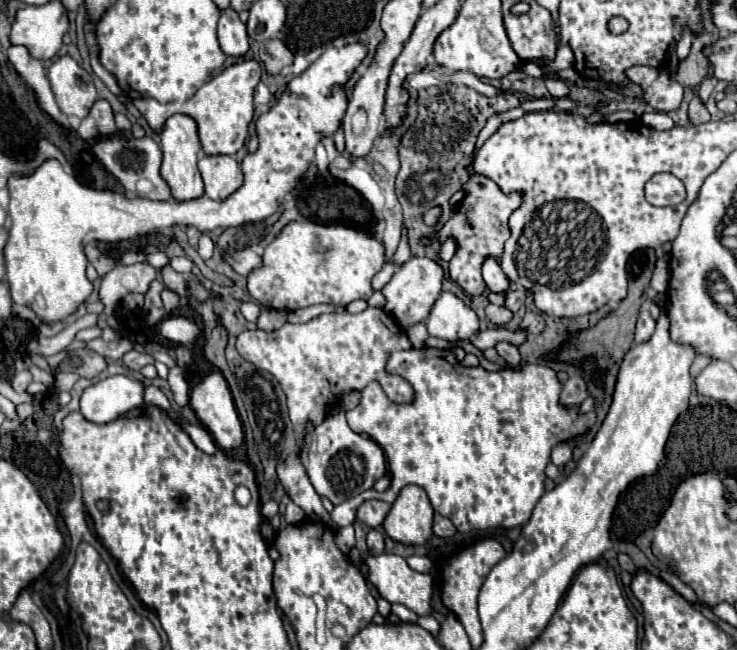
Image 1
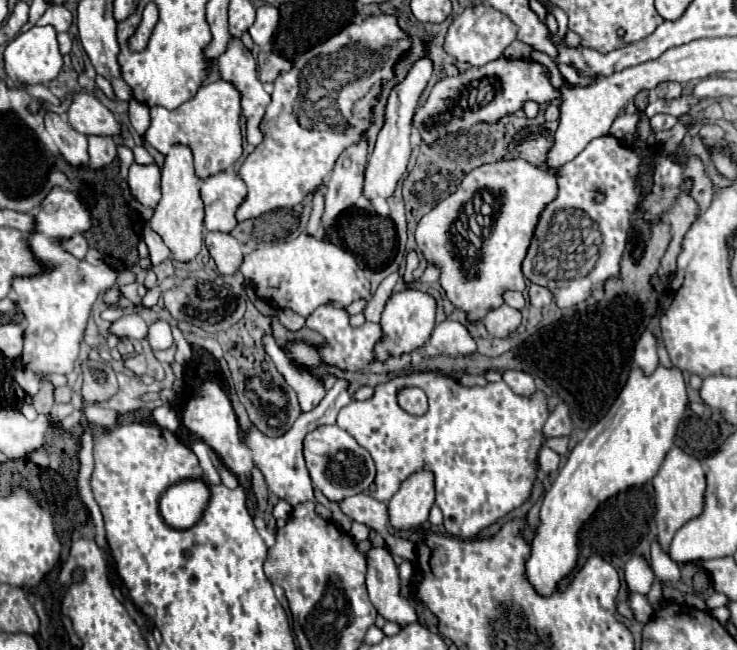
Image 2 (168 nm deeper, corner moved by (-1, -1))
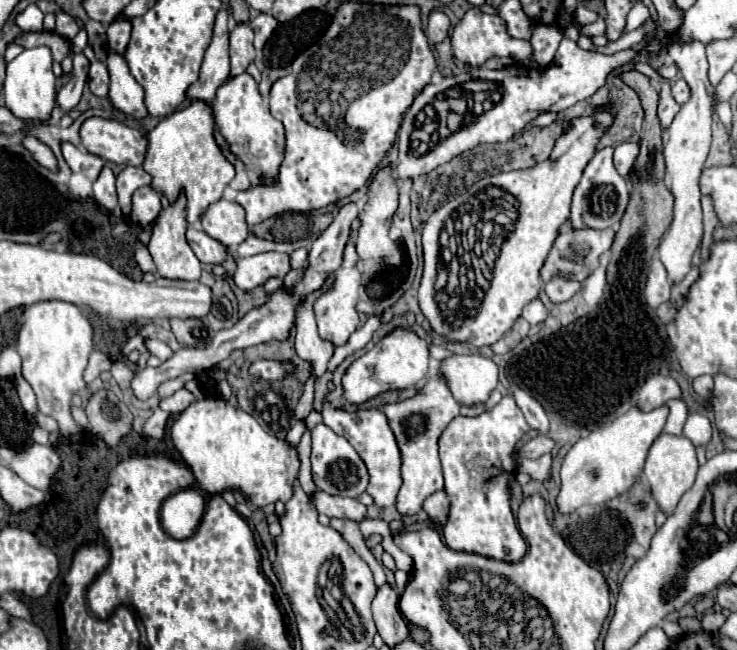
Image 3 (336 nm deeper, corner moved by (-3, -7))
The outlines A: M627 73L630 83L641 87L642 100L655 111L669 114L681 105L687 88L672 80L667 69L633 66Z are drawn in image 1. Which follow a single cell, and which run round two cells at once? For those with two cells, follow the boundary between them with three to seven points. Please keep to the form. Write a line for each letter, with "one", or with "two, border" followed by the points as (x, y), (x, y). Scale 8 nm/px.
A: one

